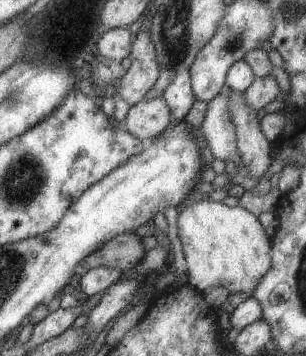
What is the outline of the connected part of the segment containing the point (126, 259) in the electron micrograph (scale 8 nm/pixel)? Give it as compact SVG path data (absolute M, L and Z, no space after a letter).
M123 233L108 240L103 246L85 257L80 264L88 269L109 267L123 272L130 266L141 262L145 248L138 234Z

